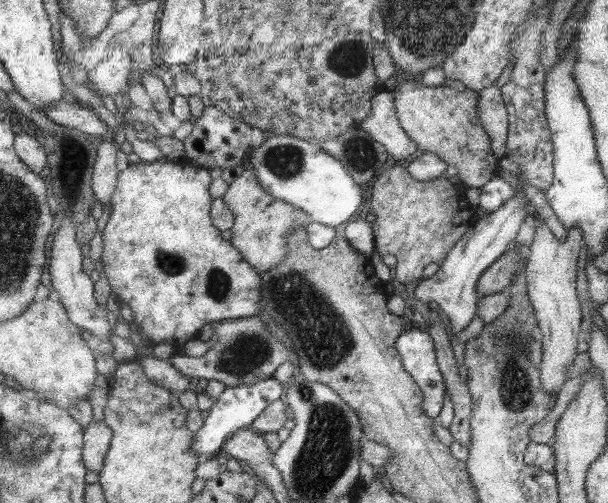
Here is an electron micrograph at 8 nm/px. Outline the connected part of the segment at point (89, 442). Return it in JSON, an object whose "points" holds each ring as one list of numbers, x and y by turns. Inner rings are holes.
{"points":[[90,421,84,429,83,461,88,470,99,472,111,444,112,430,103,421]]}

